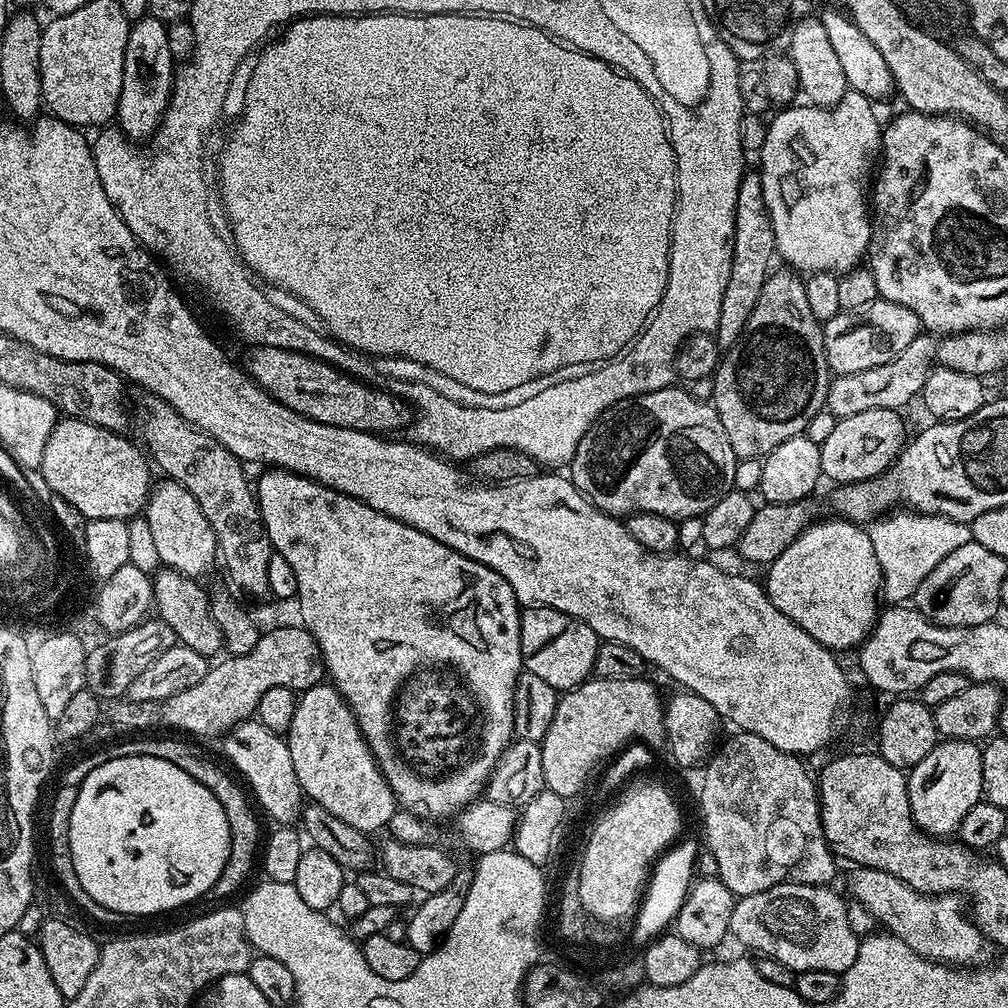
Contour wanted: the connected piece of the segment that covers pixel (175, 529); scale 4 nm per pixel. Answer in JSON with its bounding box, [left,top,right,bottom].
[148,478,218,578]

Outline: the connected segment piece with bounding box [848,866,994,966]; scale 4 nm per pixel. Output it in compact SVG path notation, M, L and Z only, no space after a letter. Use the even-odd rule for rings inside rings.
M856 866L851 871L848 876L851 899L867 909L887 931L906 942L906 946L919 956L953 966L984 966L993 959L993 942L976 925L959 895L928 896L902 882L902 878L886 874L886 870Z

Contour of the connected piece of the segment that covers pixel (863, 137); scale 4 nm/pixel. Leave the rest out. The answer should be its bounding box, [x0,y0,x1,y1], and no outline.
[758,90,882,274]

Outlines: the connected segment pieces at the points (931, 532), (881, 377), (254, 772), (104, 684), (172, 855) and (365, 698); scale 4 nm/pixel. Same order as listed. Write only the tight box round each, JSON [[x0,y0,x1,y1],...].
[[867,510,972,606],[825,332,938,419],[222,718,302,826],[85,618,178,700],[68,755,230,916],[254,468,524,822]]

